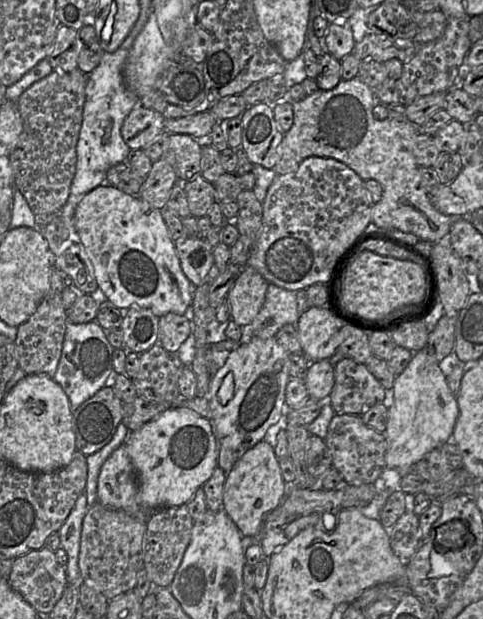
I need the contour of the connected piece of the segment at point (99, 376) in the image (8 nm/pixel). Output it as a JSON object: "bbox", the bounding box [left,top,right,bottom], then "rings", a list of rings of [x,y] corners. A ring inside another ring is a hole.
{"bbox":[52,321,114,413],"rings":[[[96,321],[82,324],[67,323],[62,354],[52,378],[68,396],[72,413],[111,381],[114,375],[114,349],[107,340],[106,331]]]}

